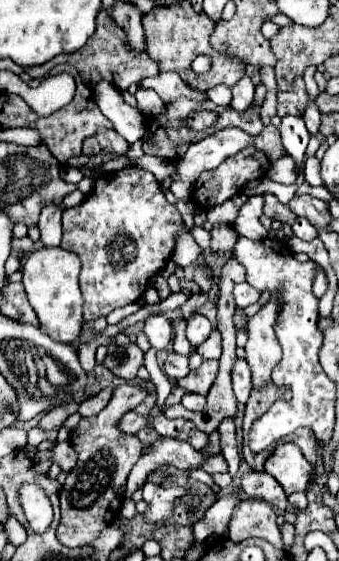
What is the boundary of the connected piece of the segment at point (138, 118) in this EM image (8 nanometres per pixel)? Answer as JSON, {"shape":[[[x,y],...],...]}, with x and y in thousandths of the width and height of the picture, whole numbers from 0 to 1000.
{"shape":[[[289,146],[271,160],[289,193],[336,221],[342,235],[366,242],[383,257],[419,250],[419,242],[434,234],[422,203],[366,182],[360,171],[324,171],[330,150]]]}

